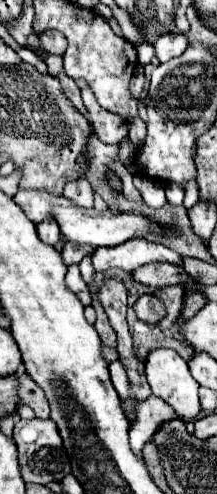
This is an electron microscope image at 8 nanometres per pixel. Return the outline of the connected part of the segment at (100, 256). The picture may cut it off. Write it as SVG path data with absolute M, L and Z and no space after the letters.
M131 238L113 248L97 248L93 254L93 266L97 272L107 268L121 268L121 270L135 270L147 262L171 262L181 264L181 256L159 242L149 242L147 238Z

